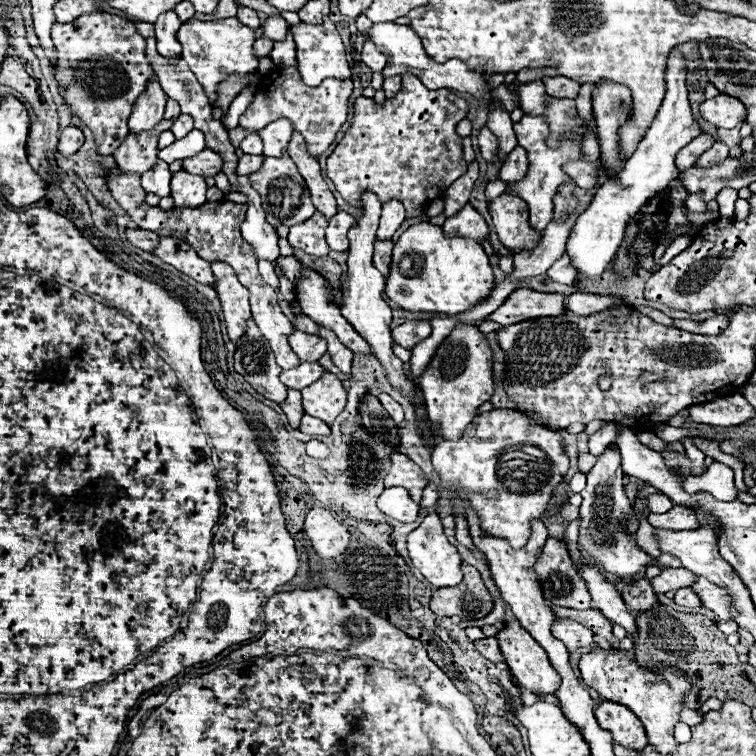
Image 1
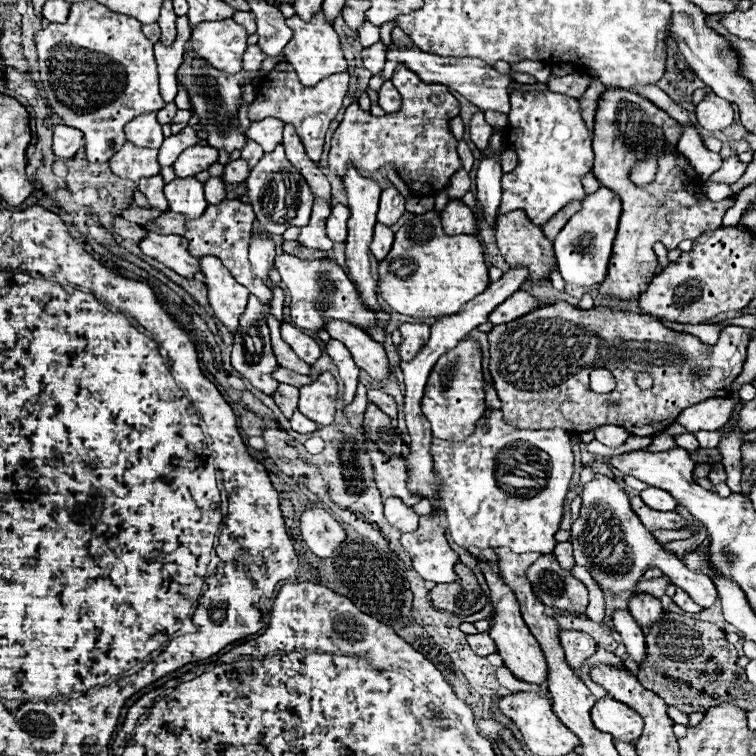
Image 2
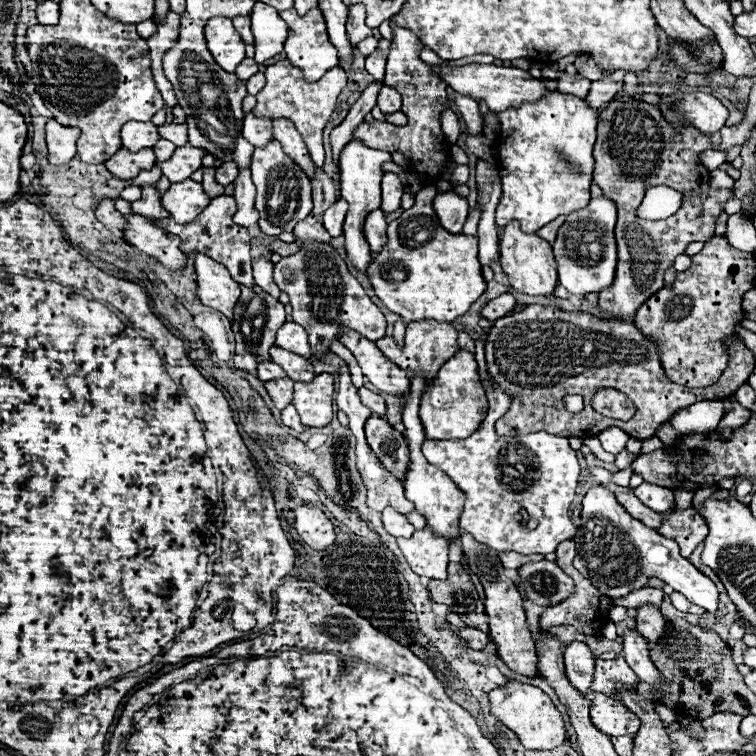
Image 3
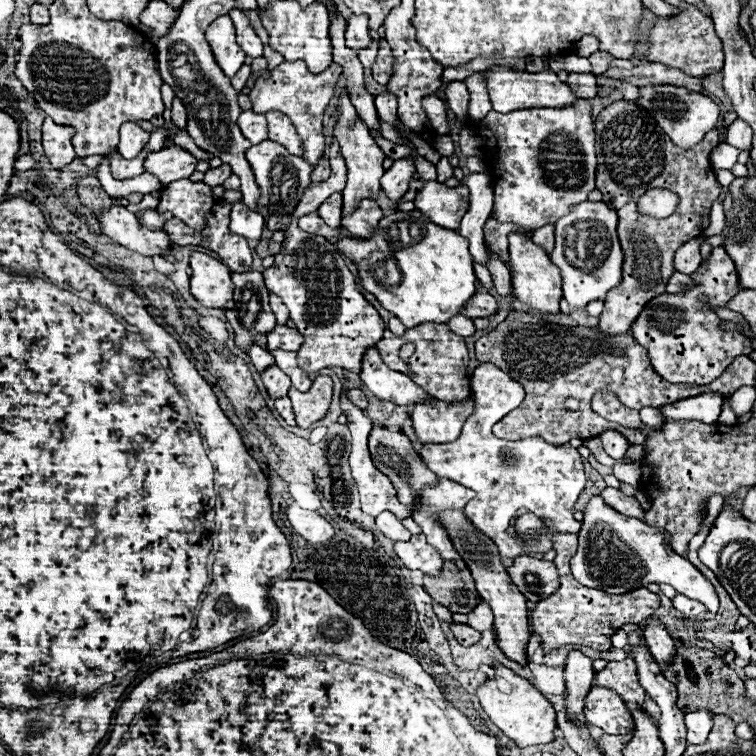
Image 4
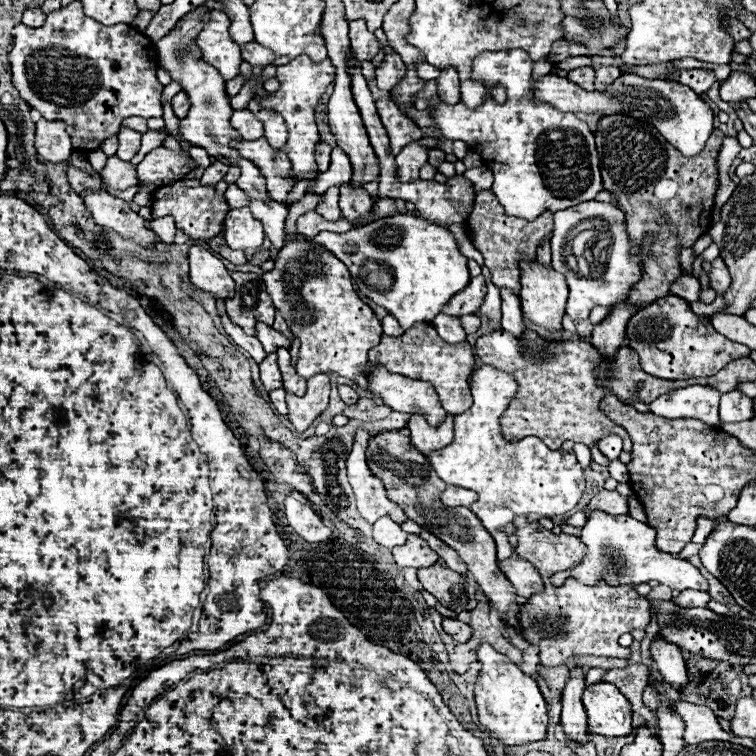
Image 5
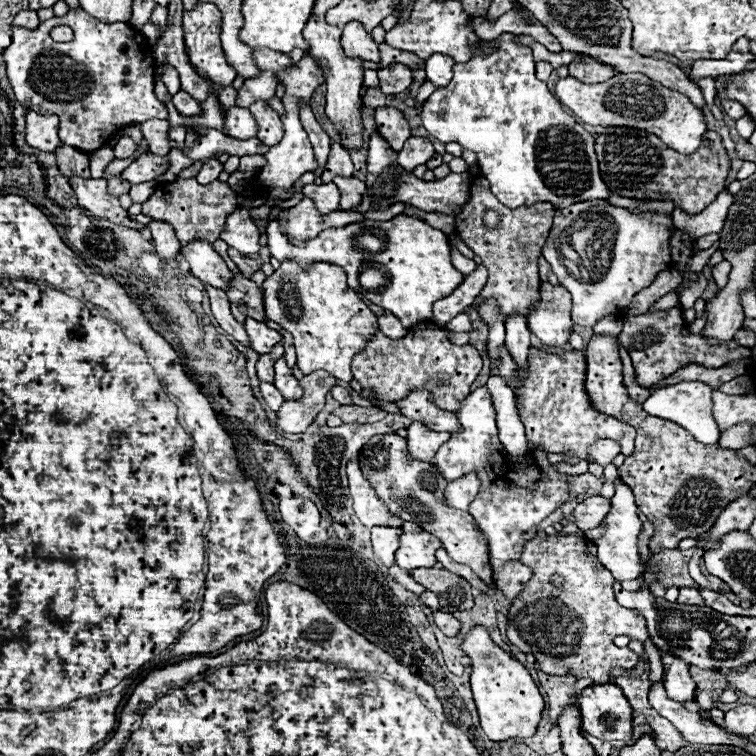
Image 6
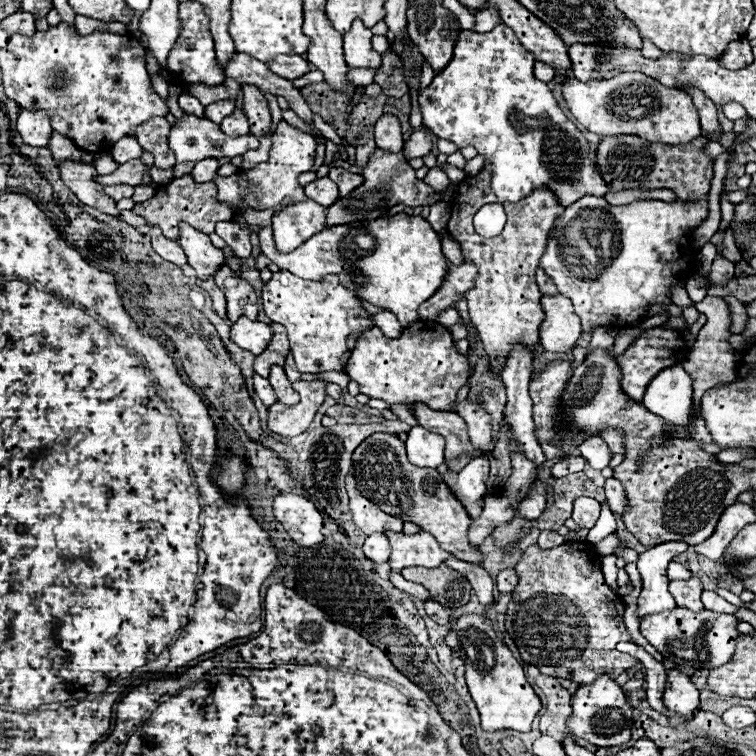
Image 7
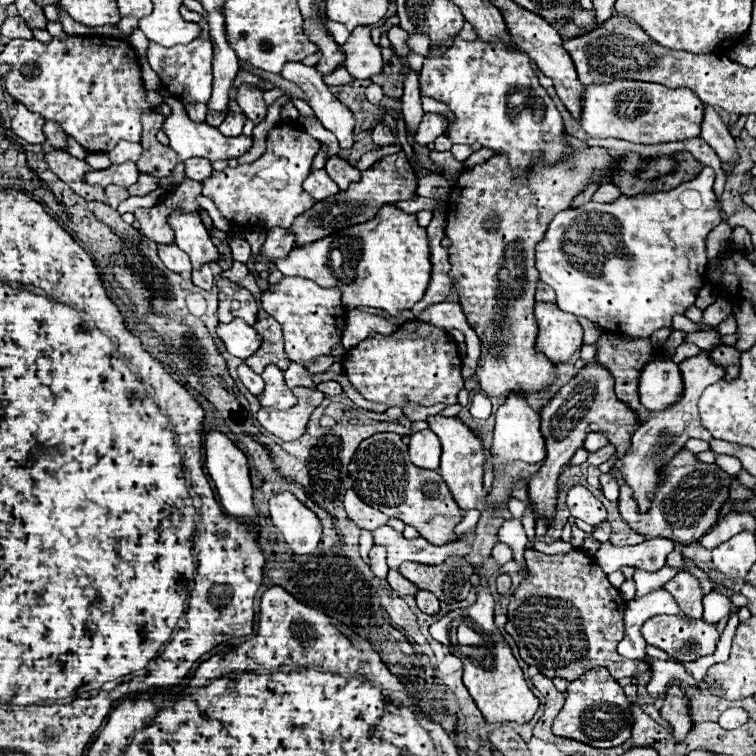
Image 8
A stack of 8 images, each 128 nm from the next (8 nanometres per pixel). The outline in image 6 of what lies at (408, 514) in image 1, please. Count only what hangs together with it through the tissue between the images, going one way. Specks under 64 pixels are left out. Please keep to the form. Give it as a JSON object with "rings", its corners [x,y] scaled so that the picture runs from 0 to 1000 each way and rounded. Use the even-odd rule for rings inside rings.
{"rings":[[[495,696],[492,698],[492,722],[495,722],[495,733],[511,746],[519,749],[521,746],[521,730],[529,722],[529,709],[532,701],[529,698],[519,698],[519,696]]]}

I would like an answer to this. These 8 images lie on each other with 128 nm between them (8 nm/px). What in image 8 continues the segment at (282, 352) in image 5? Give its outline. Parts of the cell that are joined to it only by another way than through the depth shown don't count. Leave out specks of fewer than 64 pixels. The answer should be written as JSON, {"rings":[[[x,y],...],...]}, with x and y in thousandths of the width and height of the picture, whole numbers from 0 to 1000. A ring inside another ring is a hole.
{"rings":[[[362,481],[352,484],[347,492],[347,500],[352,505],[352,513],[349,513],[347,524],[341,524],[341,526],[344,526],[344,534],[349,540],[378,542],[378,540],[386,540],[392,534],[392,524],[376,508],[376,492],[368,484],[362,484]]]}

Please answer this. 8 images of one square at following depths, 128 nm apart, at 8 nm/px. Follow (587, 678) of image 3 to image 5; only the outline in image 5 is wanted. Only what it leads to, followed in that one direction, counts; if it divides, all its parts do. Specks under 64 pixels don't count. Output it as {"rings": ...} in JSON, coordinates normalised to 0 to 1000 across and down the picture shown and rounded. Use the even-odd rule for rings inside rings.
{"rings":[[[762,878],[751,894],[751,902],[743,915],[743,960],[754,979],[775,981],[778,963],[775,963],[775,939],[770,937],[770,915],[775,910],[772,886]]]}

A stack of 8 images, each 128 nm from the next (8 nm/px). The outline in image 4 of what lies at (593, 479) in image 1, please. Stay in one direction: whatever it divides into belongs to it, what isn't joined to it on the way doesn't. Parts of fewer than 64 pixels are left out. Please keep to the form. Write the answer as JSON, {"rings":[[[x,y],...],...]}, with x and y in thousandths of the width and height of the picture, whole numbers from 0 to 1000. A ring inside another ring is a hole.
{"rings":[[[783,656],[775,664],[770,701],[765,704],[765,730],[754,741],[754,749],[767,772],[799,780],[804,786],[836,783],[839,778],[852,778],[860,770],[886,772],[897,786],[929,796],[937,810],[947,812],[950,807],[950,786],[944,775],[915,743],[886,725],[884,704],[812,677],[812,672],[807,672],[796,656]]]}

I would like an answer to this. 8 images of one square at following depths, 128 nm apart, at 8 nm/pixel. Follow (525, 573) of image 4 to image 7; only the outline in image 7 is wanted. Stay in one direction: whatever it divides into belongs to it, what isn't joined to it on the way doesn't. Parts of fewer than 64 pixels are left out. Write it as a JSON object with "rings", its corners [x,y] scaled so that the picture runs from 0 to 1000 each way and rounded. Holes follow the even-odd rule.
{"rings":[[[680,751],[664,754],[664,757],[659,759],[659,765],[656,765],[656,775],[659,775],[659,780],[661,780],[664,786],[675,786],[675,783],[683,778],[683,772],[685,772],[685,759],[683,759]]]}

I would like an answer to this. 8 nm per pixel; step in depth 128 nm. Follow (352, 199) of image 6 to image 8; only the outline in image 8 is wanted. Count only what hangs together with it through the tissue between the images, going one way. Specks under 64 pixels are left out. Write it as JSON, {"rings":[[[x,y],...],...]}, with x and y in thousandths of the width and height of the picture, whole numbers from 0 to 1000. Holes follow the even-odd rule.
{"rings":[[[439,206],[439,209],[431,214],[429,225],[431,225],[434,233],[450,246],[450,251],[458,251],[460,243],[476,238],[476,225],[471,225],[471,222],[463,220],[463,217],[458,217],[458,214],[450,212],[447,206]]]}

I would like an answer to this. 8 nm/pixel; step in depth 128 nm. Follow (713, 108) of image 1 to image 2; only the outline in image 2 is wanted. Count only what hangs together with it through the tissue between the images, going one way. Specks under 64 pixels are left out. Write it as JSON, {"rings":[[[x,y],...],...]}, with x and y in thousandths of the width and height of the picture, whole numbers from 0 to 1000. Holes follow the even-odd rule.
{"rings":[[[944,122],[934,124],[931,132],[921,143],[921,156],[923,164],[939,175],[944,172],[958,172],[968,164],[971,159],[971,146],[963,132],[955,132]]]}

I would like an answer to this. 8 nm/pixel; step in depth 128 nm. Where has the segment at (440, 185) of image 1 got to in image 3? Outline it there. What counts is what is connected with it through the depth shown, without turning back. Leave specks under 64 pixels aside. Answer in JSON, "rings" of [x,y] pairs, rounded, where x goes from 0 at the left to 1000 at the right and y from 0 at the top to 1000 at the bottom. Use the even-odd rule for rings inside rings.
{"rings":[[[519,32],[521,40],[521,56],[513,71],[511,85],[511,101],[508,111],[516,116],[524,116],[532,124],[532,148],[540,153],[537,167],[519,167],[513,161],[488,164],[480,160],[468,172],[468,185],[476,185],[487,196],[495,198],[511,198],[511,201],[529,201],[537,206],[542,228],[550,230],[558,241],[558,246],[574,243],[579,233],[587,228],[587,222],[595,214],[595,190],[590,188],[582,167],[582,151],[593,143],[593,127],[590,127],[590,108],[579,106],[574,95],[569,95],[569,87],[556,79],[553,69],[558,63],[558,56],[537,37],[526,37]]]}

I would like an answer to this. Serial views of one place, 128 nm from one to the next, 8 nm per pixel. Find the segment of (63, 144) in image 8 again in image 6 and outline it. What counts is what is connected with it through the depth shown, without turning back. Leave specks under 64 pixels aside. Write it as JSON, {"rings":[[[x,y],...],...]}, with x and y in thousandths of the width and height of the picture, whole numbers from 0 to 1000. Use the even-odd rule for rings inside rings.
{"rings":[[[82,193],[74,201],[74,214],[77,214],[82,233],[87,233],[87,235],[95,235],[95,233],[119,235],[119,217],[116,217],[114,201],[103,201],[101,196]]]}

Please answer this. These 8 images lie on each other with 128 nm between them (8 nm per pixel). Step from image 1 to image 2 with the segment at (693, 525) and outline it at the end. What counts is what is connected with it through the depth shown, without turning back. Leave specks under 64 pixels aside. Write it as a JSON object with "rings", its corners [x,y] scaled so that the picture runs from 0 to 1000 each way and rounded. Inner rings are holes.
{"rings":[[[839,656],[833,659],[833,667],[836,667],[836,675],[844,680],[847,690],[857,698],[857,701],[899,701],[899,698],[907,698],[913,693],[913,688],[902,685],[897,677],[868,677],[862,672],[857,672],[847,656]]]}

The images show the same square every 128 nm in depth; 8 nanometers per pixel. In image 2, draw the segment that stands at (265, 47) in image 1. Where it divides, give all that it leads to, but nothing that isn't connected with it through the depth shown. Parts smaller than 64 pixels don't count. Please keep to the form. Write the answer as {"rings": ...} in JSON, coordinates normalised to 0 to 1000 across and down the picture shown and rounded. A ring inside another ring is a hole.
{"rings":[[[341,58],[328,61],[328,66],[323,69],[323,93],[325,95],[341,95],[344,93],[344,82],[352,77],[352,71],[341,63]]]}

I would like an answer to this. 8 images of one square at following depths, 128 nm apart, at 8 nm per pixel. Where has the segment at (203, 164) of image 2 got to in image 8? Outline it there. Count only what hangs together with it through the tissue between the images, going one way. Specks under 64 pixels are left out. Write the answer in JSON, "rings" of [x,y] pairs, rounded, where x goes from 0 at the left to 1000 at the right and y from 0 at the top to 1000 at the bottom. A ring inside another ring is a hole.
{"rings":[[[167,214],[167,217],[148,217],[140,225],[122,225],[114,230],[114,241],[116,243],[130,243],[130,246],[140,246],[140,243],[156,243],[156,246],[175,246],[180,243],[185,228],[180,214]]]}

